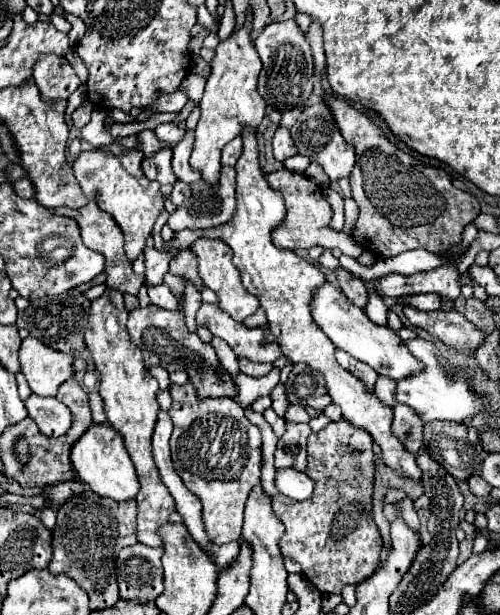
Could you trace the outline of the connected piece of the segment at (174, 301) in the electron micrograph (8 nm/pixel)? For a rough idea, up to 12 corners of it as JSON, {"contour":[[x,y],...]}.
{"contour":[[167,285],[149,287],[151,303],[177,311],[179,299]]}

